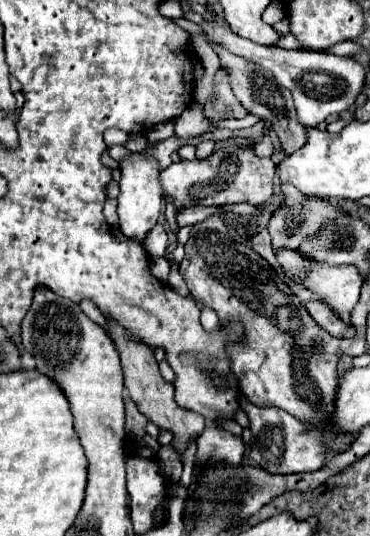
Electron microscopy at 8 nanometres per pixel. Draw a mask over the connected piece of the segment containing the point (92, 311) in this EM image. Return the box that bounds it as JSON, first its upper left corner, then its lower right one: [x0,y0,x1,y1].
[79,299,107,329]

